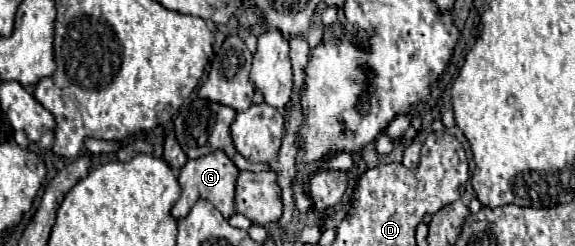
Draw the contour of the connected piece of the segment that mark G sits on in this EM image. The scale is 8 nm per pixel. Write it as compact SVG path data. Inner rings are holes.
M213 151L205 157L199 157L199 159L189 159L181 173L179 173L179 185L181 185L181 197L179 201L173 205L171 209L171 215L175 219L183 219L189 209L195 205L197 199L207 199L209 203L213 203L221 215L225 219L229 219L233 213L235 213L235 181L237 181L237 175L239 175L239 169L233 165L233 161L223 153L223 151Z

